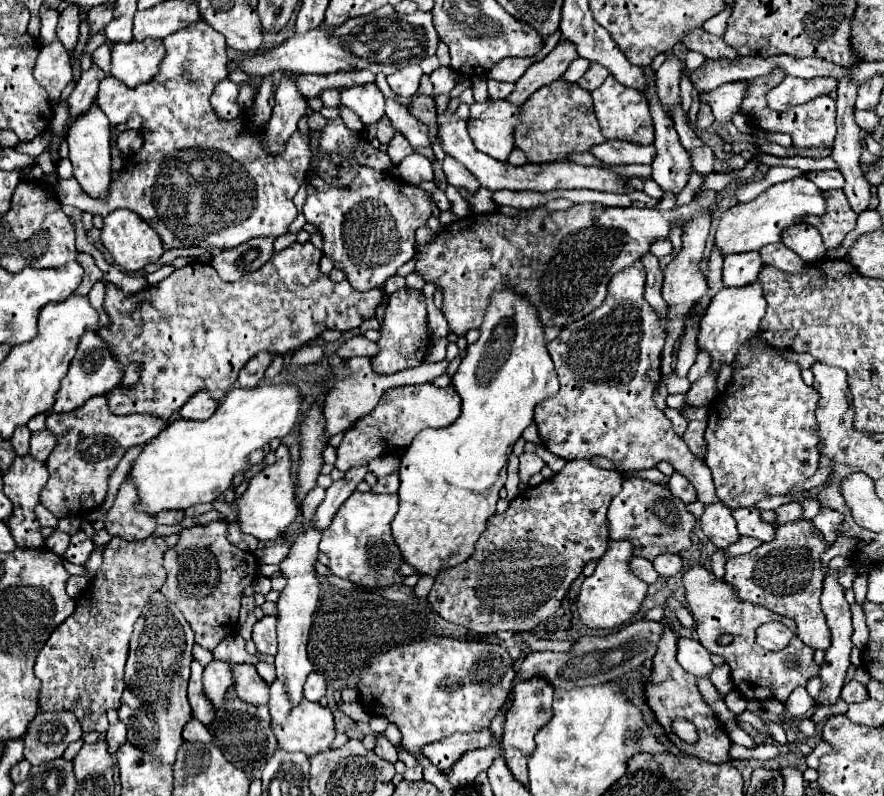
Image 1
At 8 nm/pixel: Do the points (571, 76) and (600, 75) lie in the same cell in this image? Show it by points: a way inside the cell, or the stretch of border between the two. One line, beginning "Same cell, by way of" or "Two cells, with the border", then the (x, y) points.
Two cells, with the border (578, 83), (578, 80), (582, 78), (582, 76), (584, 76), (584, 74), (590, 69), (591, 63)

